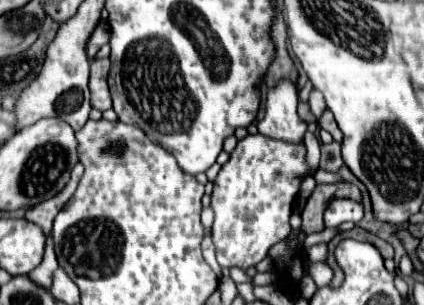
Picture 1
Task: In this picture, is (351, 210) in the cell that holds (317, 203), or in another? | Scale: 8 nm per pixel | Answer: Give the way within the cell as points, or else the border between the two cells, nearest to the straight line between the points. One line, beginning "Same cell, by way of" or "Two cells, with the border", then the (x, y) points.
Two cells, with the border (324, 213), (324, 211), (327, 209), (328, 203), (335, 198), (352, 198), (360, 202)

